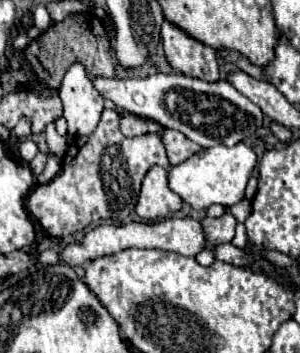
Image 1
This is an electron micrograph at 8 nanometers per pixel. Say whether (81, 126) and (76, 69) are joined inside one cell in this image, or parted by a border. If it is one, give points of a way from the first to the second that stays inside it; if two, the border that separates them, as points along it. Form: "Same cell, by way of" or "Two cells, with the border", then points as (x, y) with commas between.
Same cell, by way of (79, 98)

